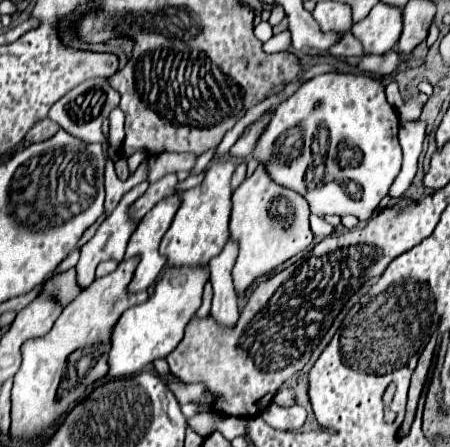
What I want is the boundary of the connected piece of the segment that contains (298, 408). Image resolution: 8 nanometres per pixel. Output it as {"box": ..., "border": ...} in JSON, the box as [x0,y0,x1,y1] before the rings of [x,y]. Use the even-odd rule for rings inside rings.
{"box":[260,403,306,431],"border":[[[270,403],[260,417],[274,429],[282,431],[298,431],[306,421],[306,409],[302,405],[290,405],[282,407],[278,403]]]}

